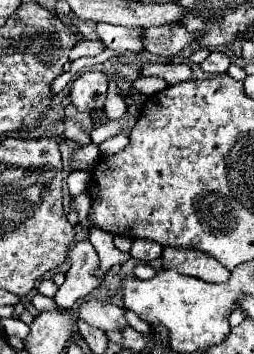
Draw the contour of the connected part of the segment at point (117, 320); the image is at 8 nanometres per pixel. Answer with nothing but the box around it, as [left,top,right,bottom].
[79,299,129,331]

